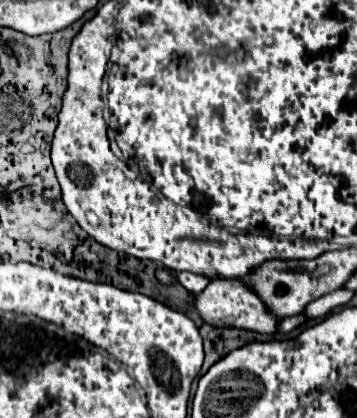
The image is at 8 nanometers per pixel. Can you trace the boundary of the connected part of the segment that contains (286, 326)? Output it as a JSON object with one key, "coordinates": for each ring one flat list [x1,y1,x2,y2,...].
{"coordinates":[[298,314,293,317,283,319,280,324,278,325,278,332,280,333,288,333,293,329,300,326,306,320,304,314]]}

